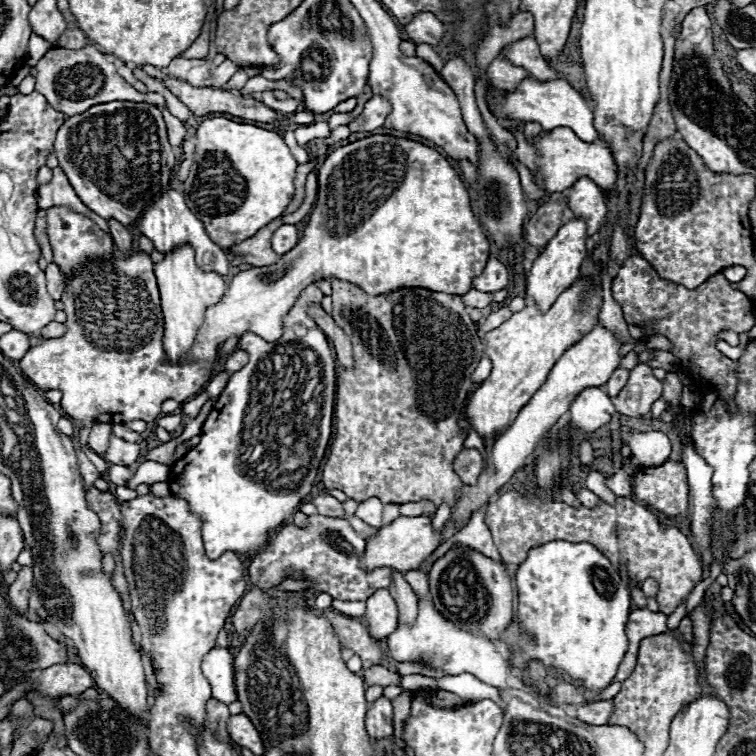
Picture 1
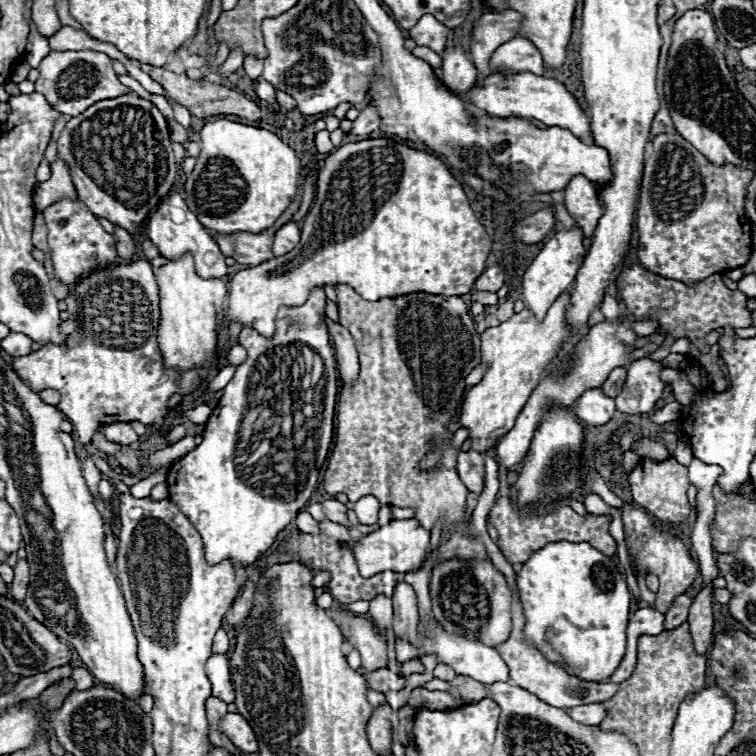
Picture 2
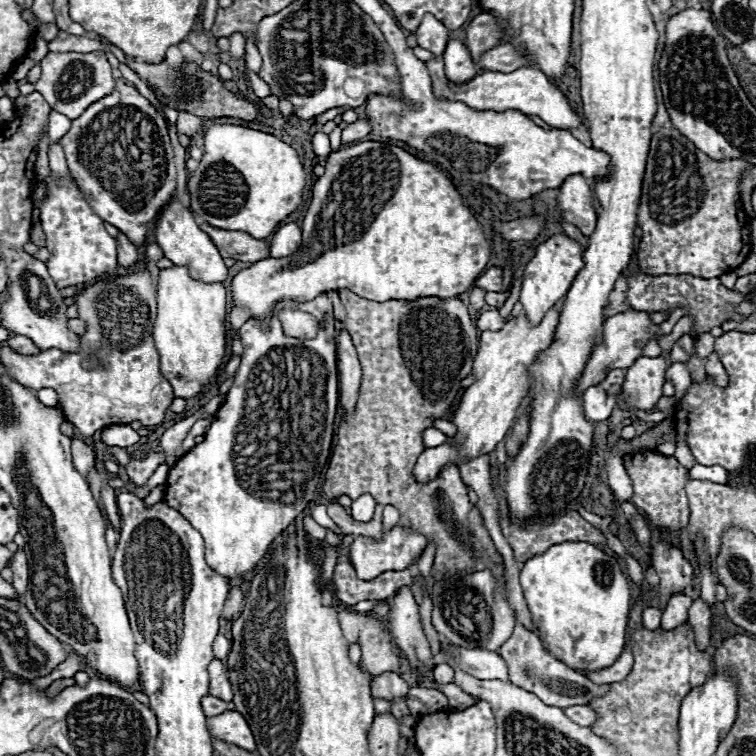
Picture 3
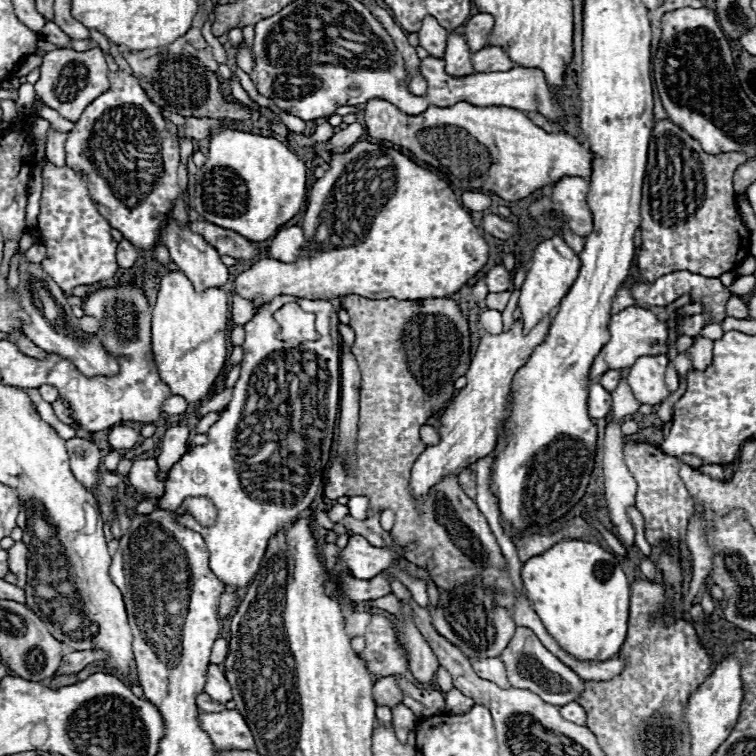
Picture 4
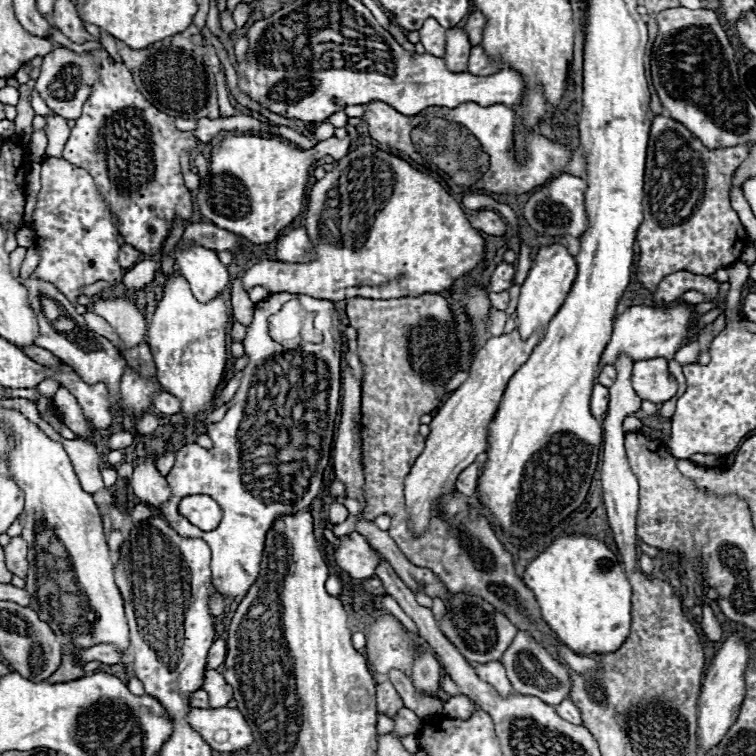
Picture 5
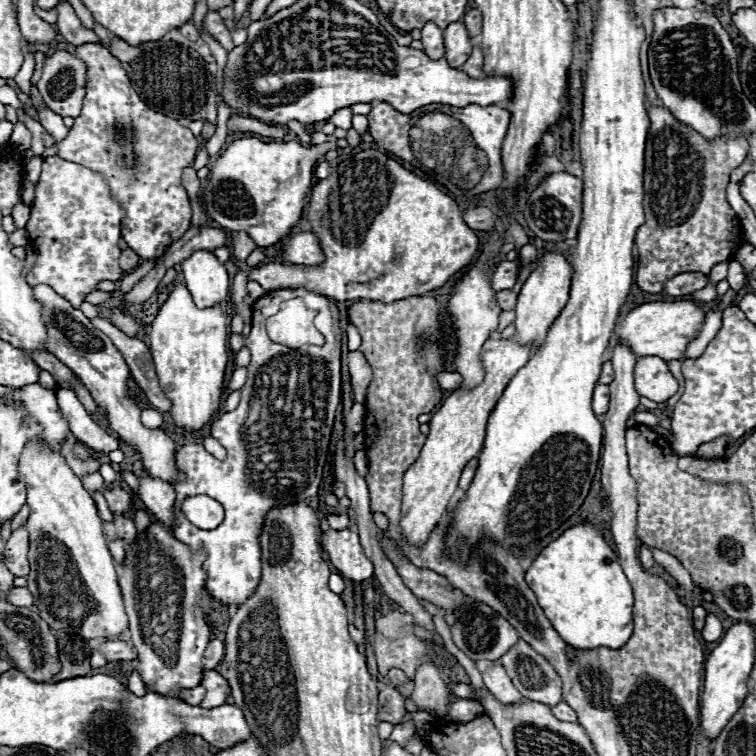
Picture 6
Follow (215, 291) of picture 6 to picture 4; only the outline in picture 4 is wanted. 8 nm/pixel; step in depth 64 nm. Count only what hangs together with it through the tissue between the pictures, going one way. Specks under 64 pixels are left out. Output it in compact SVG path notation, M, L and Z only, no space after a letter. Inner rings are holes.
M168 218L168 222L164 224L164 230L160 234L160 242L168 248L172 262L192 280L196 290L206 290L206 288L216 288L216 286L224 286L226 284L228 268L222 264L220 254L216 252L214 246L210 246L204 240L204 236L200 236L200 234L190 230L190 222L180 226L174 218Z

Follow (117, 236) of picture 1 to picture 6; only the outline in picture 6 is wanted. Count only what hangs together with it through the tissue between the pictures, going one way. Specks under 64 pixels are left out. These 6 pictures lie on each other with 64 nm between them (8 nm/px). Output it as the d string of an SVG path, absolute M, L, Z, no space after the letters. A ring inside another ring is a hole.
M124 248L122 254L120 254L120 268L122 268L124 272L130 272L130 270L134 270L138 264L140 264L140 256L138 256L134 250Z

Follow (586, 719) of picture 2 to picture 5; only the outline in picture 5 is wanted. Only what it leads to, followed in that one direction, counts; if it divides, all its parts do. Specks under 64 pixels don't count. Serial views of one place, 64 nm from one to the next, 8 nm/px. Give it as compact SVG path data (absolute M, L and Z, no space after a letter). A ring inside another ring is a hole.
M570 700L560 702L560 704L556 706L556 712L558 712L560 718L564 718L564 720L568 720L568 722L572 722L572 724L582 724L582 714L580 714L578 706L574 706Z

